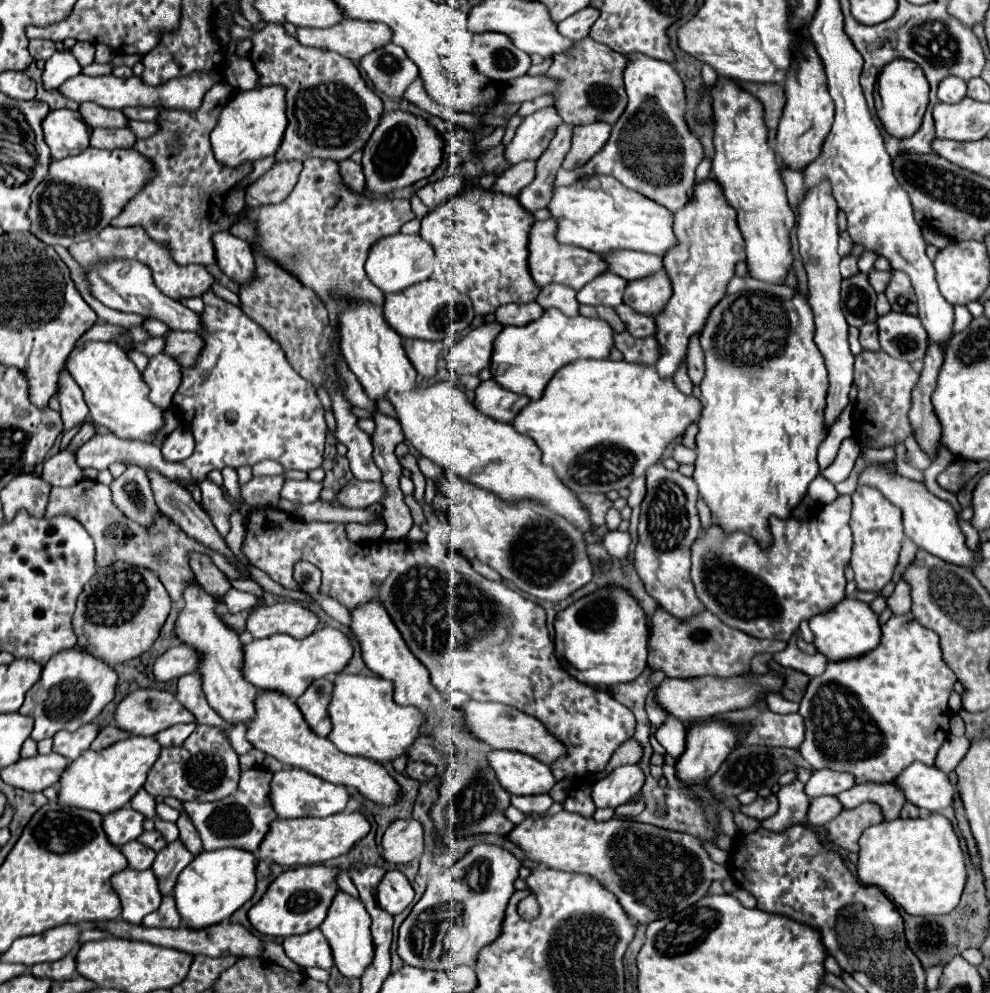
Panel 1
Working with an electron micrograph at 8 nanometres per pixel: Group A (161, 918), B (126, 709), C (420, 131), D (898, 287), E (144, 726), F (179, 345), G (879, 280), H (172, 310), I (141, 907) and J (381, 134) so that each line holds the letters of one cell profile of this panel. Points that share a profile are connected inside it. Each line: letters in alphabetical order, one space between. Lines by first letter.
A
B E
C J
D
F
G
H
I

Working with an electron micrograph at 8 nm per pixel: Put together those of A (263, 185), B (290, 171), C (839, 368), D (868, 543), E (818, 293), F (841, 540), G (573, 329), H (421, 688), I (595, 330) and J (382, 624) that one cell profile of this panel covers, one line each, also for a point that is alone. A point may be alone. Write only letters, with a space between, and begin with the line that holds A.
A B
C E
D
F
G I
H J

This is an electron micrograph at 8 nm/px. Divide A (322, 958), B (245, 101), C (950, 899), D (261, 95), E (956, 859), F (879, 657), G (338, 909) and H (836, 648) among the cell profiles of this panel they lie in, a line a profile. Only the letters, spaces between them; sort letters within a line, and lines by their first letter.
A
B D
C E
F
G
H

